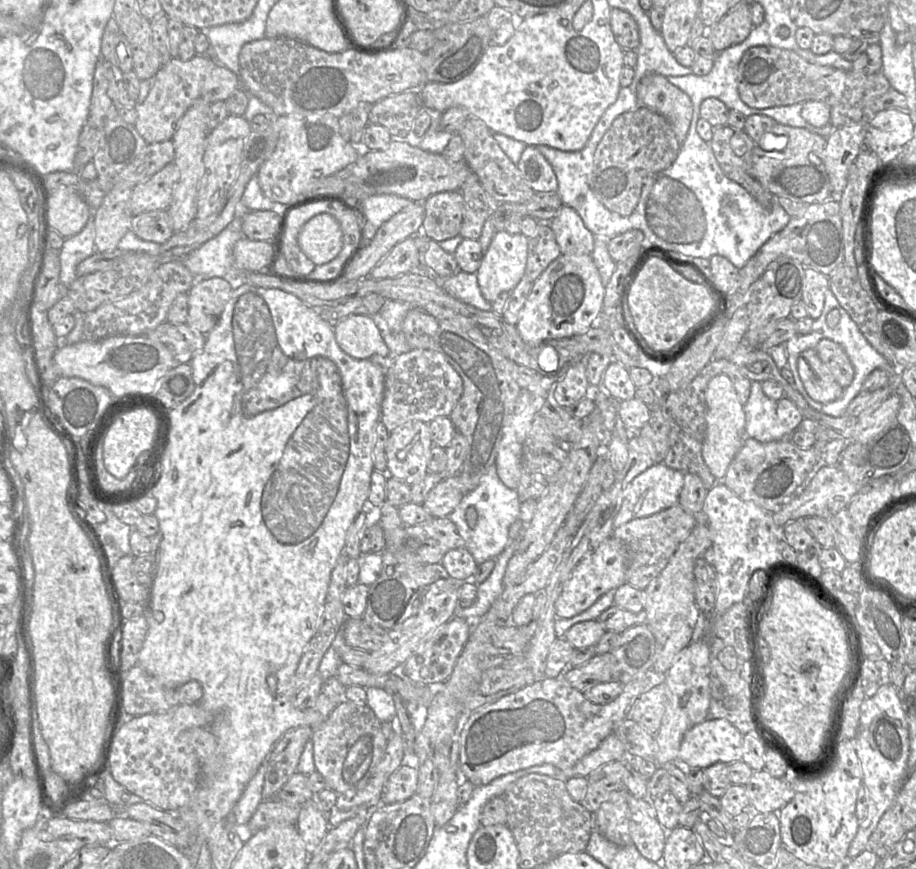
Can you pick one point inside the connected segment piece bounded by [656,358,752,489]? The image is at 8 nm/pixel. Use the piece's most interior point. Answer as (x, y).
(685, 408)

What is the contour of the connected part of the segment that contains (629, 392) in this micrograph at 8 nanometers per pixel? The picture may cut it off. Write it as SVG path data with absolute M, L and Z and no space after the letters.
M612 361L603 373L602 389L613 400L625 401L636 397L637 387L630 378L629 369Z

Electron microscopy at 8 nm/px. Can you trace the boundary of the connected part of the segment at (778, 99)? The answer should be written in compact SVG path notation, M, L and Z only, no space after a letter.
M773 46L750 47L743 54L738 66L737 88L742 101L751 108L786 106L815 100L825 103L830 110L830 124L840 128L850 124L867 124L882 110L882 96L890 89L882 71L864 75L854 71L843 71L831 66L812 64L796 52Z

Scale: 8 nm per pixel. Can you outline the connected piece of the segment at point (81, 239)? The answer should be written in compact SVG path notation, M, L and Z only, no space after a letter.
M92 211L92 217L85 227L78 234L65 238L59 251L60 283L69 287L78 277L77 266L95 252L95 225Z

